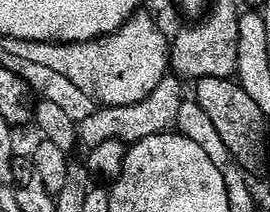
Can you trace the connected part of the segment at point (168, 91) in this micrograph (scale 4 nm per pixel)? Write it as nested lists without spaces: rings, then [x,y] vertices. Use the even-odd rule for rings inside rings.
[[[167,76],[147,96],[147,100],[141,100],[139,104],[129,104],[127,106],[106,106],[98,108],[93,116],[77,124],[78,143],[86,151],[99,148],[99,144],[107,144],[107,140],[119,140],[126,144],[136,144],[147,140],[151,136],[170,133],[176,127],[179,120],[179,110],[187,103],[185,96],[186,88],[180,78]]]

